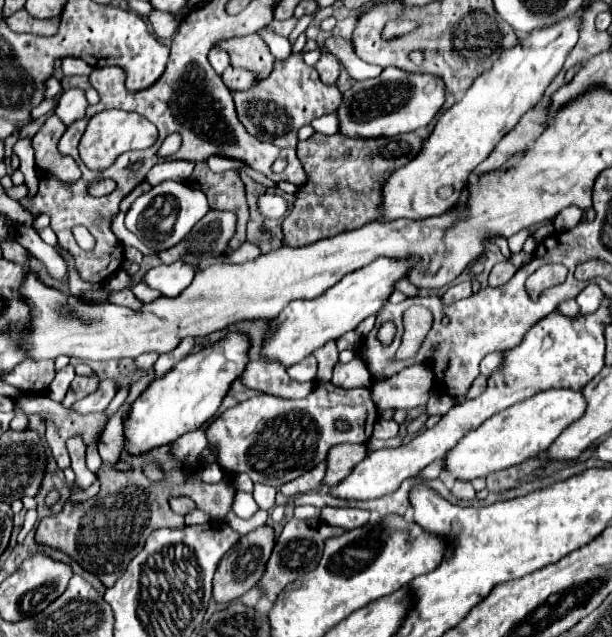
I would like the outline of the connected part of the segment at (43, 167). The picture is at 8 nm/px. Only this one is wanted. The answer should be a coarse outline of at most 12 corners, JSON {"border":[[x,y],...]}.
{"border":[[51,115],[33,137],[35,167],[63,183],[81,177],[57,143],[65,125]]}

